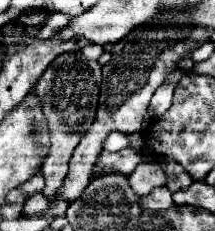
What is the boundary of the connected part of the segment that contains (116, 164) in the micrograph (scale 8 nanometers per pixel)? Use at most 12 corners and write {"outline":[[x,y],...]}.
{"outline":[[133,148],[103,150],[95,172],[131,174],[143,156]]}

